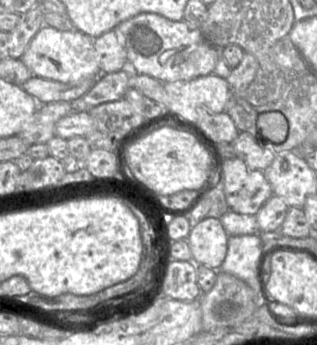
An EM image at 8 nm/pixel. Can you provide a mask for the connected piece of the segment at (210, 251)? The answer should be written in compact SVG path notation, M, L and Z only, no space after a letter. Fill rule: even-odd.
M206 218L193 222L187 237L192 261L219 270L227 254L228 238L220 219Z

